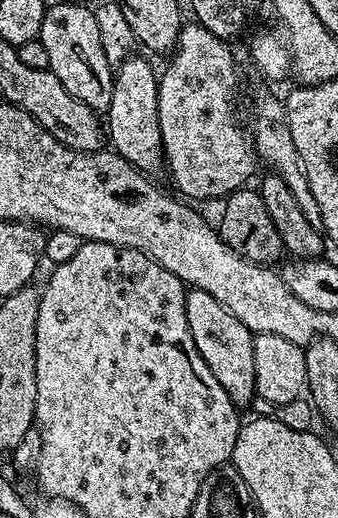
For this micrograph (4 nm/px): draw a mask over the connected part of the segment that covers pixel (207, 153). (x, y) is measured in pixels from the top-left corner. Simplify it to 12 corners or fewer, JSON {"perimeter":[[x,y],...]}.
{"perimeter":[[179,31],[158,79],[164,165],[191,202],[247,184],[225,40]]}

